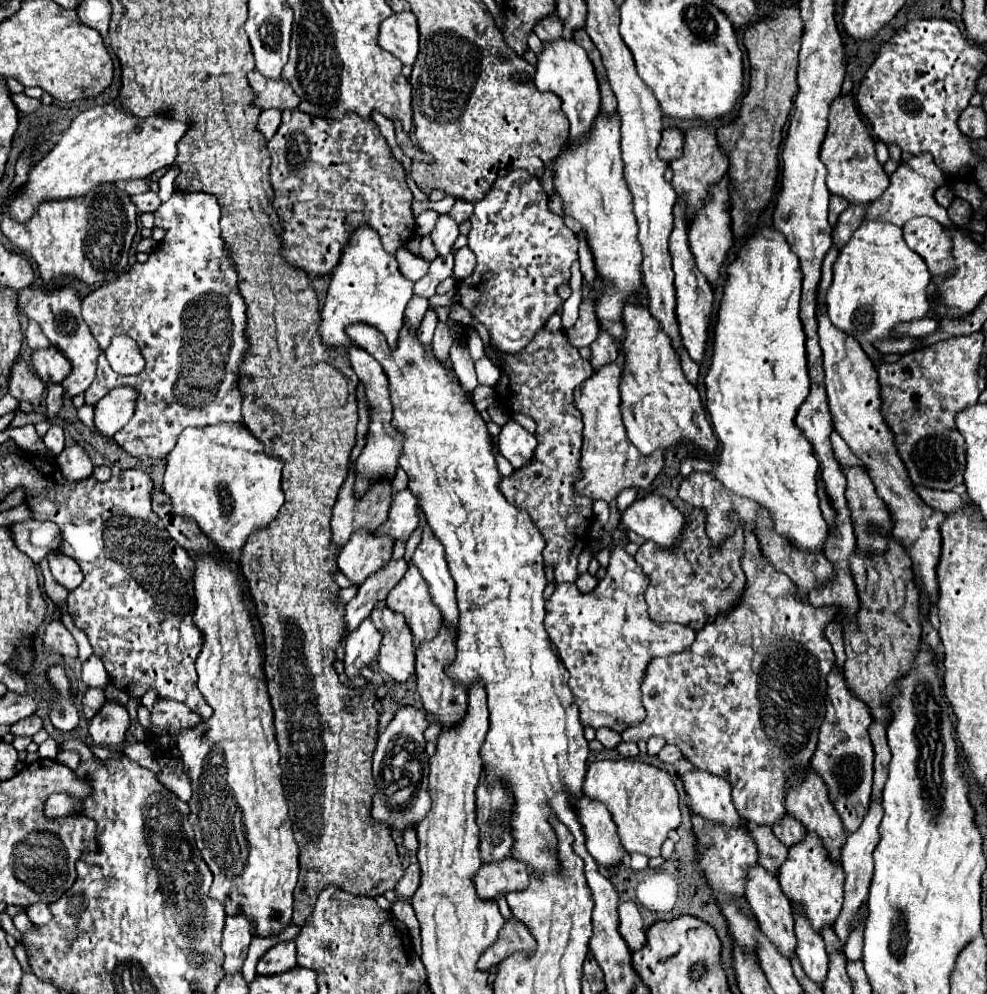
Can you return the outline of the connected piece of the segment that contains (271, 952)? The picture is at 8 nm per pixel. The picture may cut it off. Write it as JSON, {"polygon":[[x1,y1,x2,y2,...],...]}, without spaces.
{"polygon":[[294,941,278,943,276,947,268,949,262,959,256,965,258,975,274,975,274,973,286,973,296,967,296,945]]}

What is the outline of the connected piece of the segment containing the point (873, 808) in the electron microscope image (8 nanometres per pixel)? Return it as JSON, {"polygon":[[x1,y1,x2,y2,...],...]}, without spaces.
{"polygon":[[872,799,870,801,870,809,868,809,868,815,864,817,860,829,856,833,850,833,844,847,842,847,842,867,844,867,844,873,846,873,846,883,844,883,844,907,842,907,842,913,840,917,836,919,834,923,834,931,836,935,846,941,848,935,850,935,850,929,848,929,848,921,852,919,852,915,858,911,858,907,868,899,868,887,872,883,872,875,874,875,874,847,878,845,878,823,882,821,882,799]]}

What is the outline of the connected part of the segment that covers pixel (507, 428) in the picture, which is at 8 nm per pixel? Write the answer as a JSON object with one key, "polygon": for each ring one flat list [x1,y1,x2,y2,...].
{"polygon":[[512,419,502,427,498,435,498,449,514,469,522,469,532,463,536,445,536,437]]}

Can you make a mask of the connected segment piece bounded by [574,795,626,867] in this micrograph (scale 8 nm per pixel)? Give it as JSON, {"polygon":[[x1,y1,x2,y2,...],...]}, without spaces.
{"polygon":[[584,795,574,799,574,803,574,811,586,835,586,849,596,859,596,863,600,863,602,867,620,863,626,851,620,847,620,837,610,811,606,811,602,803,586,799]]}

